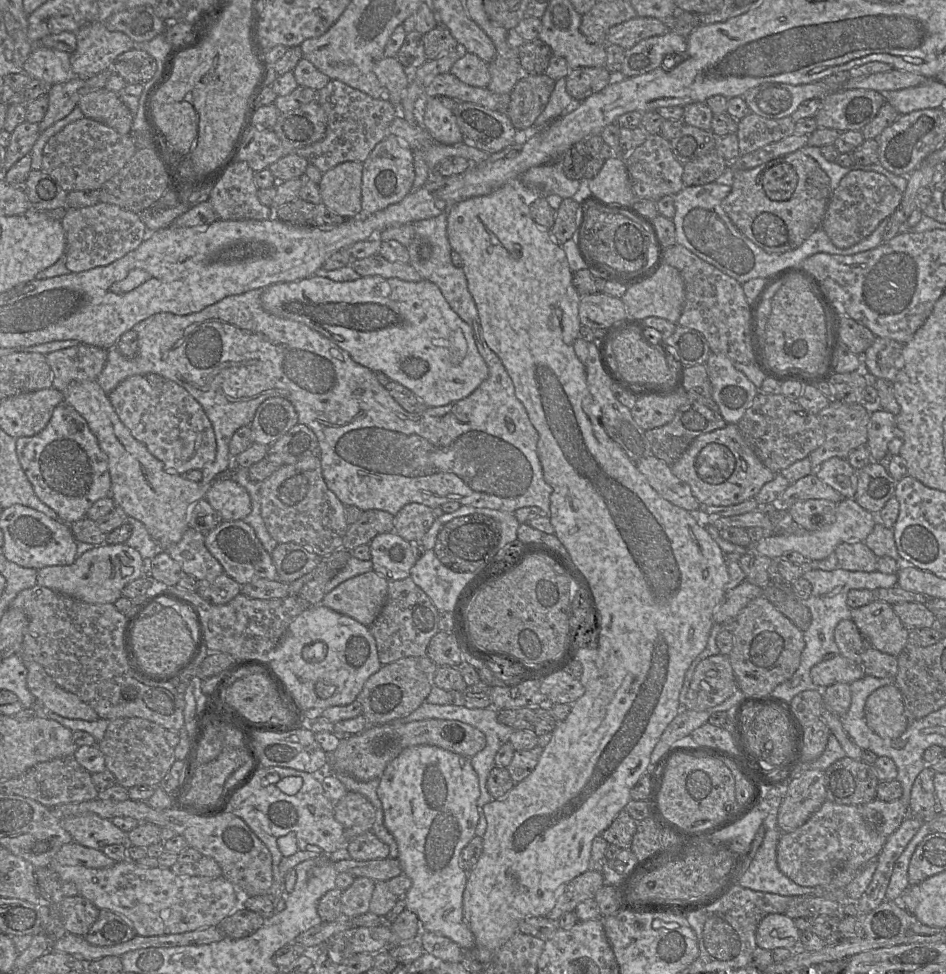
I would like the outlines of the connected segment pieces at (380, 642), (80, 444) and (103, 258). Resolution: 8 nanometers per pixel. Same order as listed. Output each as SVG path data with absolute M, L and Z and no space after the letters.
M411 577L389 581L386 601L376 619L369 626L369 630L376 641L378 658L382 666L405 657L425 656L431 638L440 631L439 611Z
M67 402L60 403L47 426L38 434L16 439L19 462L37 497L59 516L66 524L86 517L89 508L99 499L111 495L111 477L106 454L101 450L97 438L86 420Z
M103 202L65 209L61 224L66 235L65 265L72 273L111 264L135 250L150 233L135 212Z

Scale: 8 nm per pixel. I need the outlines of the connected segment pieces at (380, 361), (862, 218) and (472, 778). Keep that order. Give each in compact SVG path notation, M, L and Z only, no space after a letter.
M315 274L263 289L261 304L265 311L306 324L347 351L354 361L373 372L383 372L411 390L427 407L445 406L468 397L489 375L470 325L451 308L438 286L426 279L410 282L374 275L337 282Z
M853 170L846 174L831 193L822 221L822 228L840 248L849 248L868 237L885 218L899 207L902 193L882 174L874 171Z
M418 745L404 749L395 759L393 759L385 768L379 781L377 789L378 797L382 803L384 826L394 837L398 847L398 860L401 864L403 873L407 875L411 881L412 886L404 896L405 908L415 913L420 921L421 929L445 936L456 944L458 944L463 950L472 950L475 947L475 937L469 926L467 925L463 911L463 893L467 883L468 872L464 871L459 864L459 856L462 849L476 836L475 829L479 822L479 813L477 800L480 796L479 778L473 768L471 757L465 757L452 751L432 746L432 745Z

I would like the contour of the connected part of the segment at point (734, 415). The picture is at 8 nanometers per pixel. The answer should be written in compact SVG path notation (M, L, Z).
M711 352L705 365L712 386L711 397L718 405L720 415L727 424L737 424L758 389L723 354Z

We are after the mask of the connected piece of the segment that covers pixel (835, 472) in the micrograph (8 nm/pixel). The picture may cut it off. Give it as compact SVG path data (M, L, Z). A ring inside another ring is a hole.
M830 458L815 469L814 473L821 481L840 493L843 499L854 499L857 490L857 470L847 459Z

